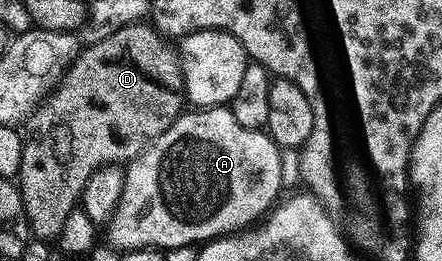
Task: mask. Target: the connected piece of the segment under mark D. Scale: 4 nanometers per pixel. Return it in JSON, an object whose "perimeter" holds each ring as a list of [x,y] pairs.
{"perimeter":[[[131,23],[112,31],[110,35],[104,39],[100,39],[95,45],[87,45],[81,51],[82,54],[71,63],[66,69],[66,74],[62,78],[57,78],[58,86],[54,90],[51,88],[45,94],[46,102],[39,104],[25,118],[24,126],[26,125],[26,133],[21,134],[22,139],[22,154],[20,155],[20,163],[18,164],[18,171],[16,174],[16,186],[19,195],[22,197],[22,212],[24,214],[24,221],[30,224],[30,229],[35,238],[38,239],[54,239],[59,236],[61,229],[65,226],[65,221],[68,219],[71,212],[76,209],[79,204],[84,187],[88,183],[88,179],[97,172],[98,169],[105,169],[107,167],[122,167],[134,160],[151,141],[156,140],[158,136],[175,121],[184,109],[184,97],[182,84],[182,66],[176,63],[176,53],[173,48],[170,49],[167,42],[164,40],[161,33],[157,29],[151,27],[149,24],[137,25],[138,23]]]}

